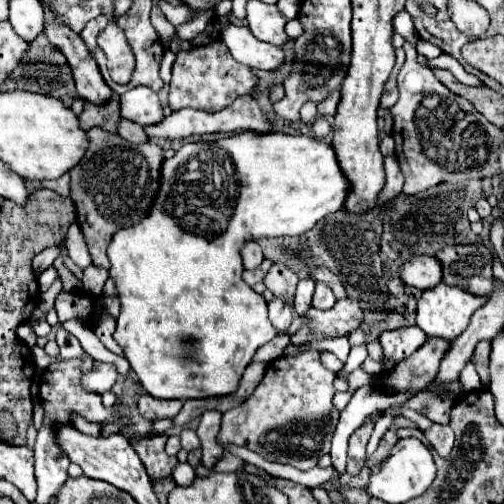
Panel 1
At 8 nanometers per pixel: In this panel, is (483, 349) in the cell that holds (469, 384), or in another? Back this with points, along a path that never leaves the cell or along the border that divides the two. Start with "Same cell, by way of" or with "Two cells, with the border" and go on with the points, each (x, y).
Two cells, with the border (471, 362), (474, 363), (476, 371), (480, 376), (482, 382), (482, 389)

